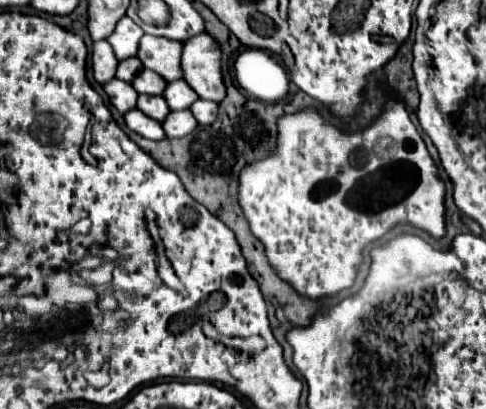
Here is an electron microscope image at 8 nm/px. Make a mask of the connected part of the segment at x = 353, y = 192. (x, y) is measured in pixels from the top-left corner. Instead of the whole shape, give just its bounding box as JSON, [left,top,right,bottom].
[238,100,446,300]

